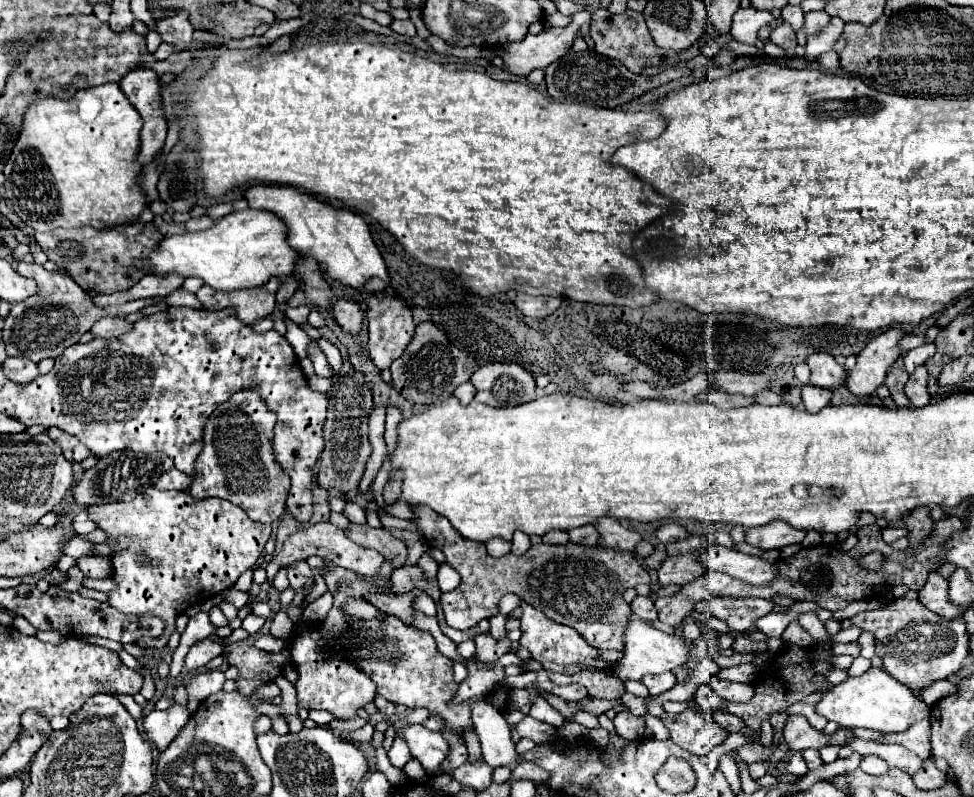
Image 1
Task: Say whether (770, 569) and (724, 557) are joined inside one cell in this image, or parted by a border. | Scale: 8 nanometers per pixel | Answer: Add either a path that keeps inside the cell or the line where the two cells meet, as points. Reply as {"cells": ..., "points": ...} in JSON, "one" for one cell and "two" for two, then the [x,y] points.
{"cells":"one","points":[[745,563]]}

